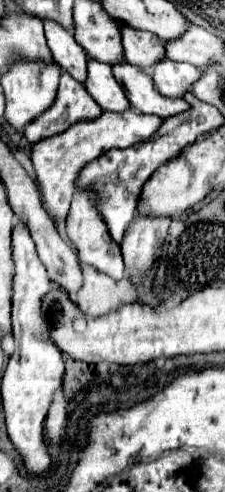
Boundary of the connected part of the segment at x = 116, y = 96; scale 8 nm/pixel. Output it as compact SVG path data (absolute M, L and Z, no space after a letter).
M89 59L89 75L85 87L103 111L121 113L131 107L123 87L115 81L111 67L107 67L105 63L95 63L95 59Z

